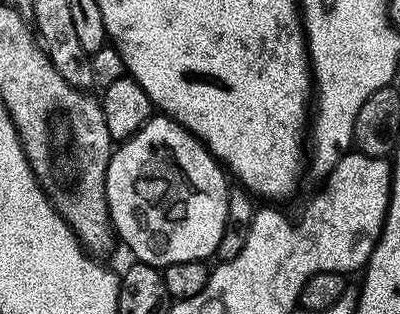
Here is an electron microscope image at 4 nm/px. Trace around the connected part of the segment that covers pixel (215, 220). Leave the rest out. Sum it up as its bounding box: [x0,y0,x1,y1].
[106,113,231,269]

